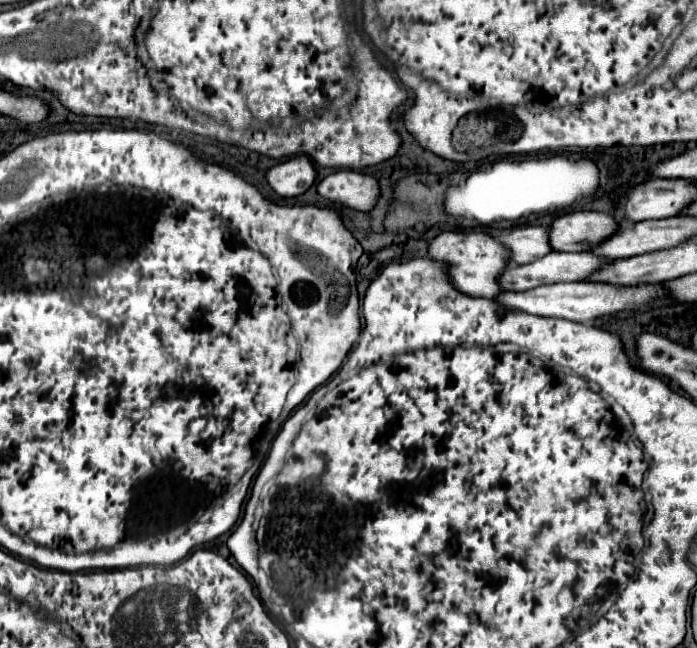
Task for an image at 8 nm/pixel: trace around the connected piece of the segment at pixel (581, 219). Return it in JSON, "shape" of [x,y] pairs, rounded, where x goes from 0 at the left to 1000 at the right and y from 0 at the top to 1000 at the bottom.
{"shape":[[[818,327],[786,352],[786,373],[798,389],[835,389],[887,352],[881,333],[864,327]]]}

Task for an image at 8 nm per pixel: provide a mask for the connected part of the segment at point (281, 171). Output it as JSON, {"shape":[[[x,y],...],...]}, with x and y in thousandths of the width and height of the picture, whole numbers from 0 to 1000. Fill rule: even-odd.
{"shape":[[[439,241],[416,244],[382,265],[382,278],[387,290],[407,306],[430,302],[451,284],[453,265]]]}

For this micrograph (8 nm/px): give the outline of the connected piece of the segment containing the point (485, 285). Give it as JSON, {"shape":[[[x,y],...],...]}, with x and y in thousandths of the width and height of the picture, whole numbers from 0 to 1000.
{"shape":[[[634,358],[617,373],[614,398],[640,407],[651,444],[677,460],[703,460],[717,451],[714,438],[709,438],[709,420],[729,407],[720,377],[692,358]]]}

